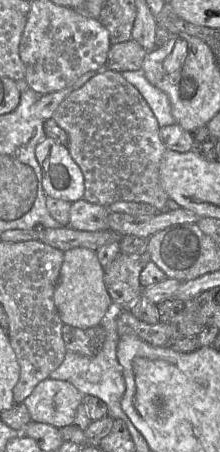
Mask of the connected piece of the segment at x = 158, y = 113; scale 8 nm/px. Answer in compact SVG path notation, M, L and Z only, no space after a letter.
M143 69L123 71L122 76L134 85L144 97L153 111L160 128L176 123L171 113L171 104L168 96L146 79Z

